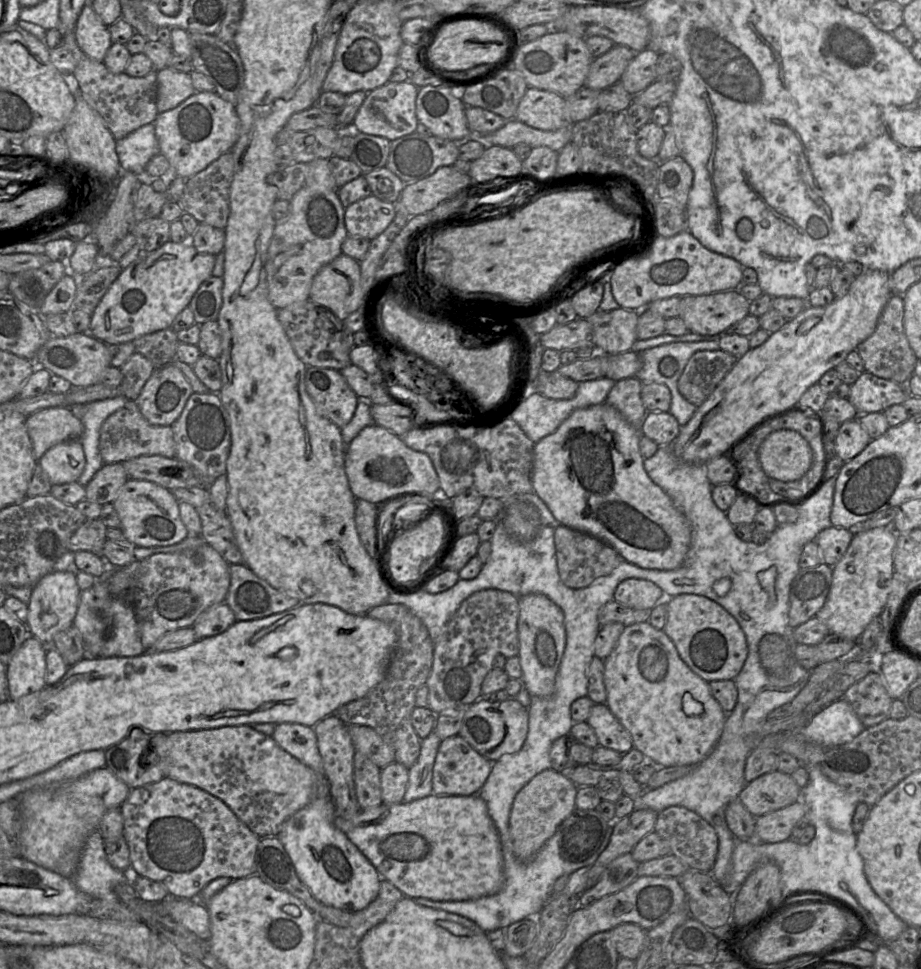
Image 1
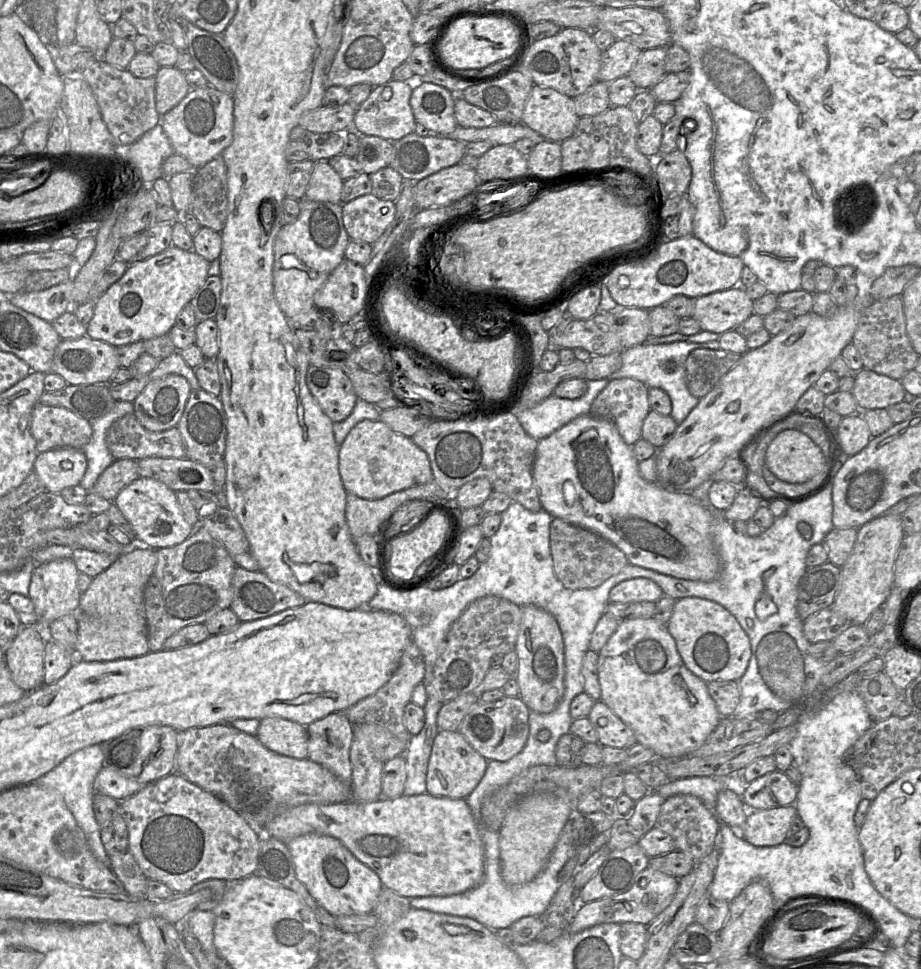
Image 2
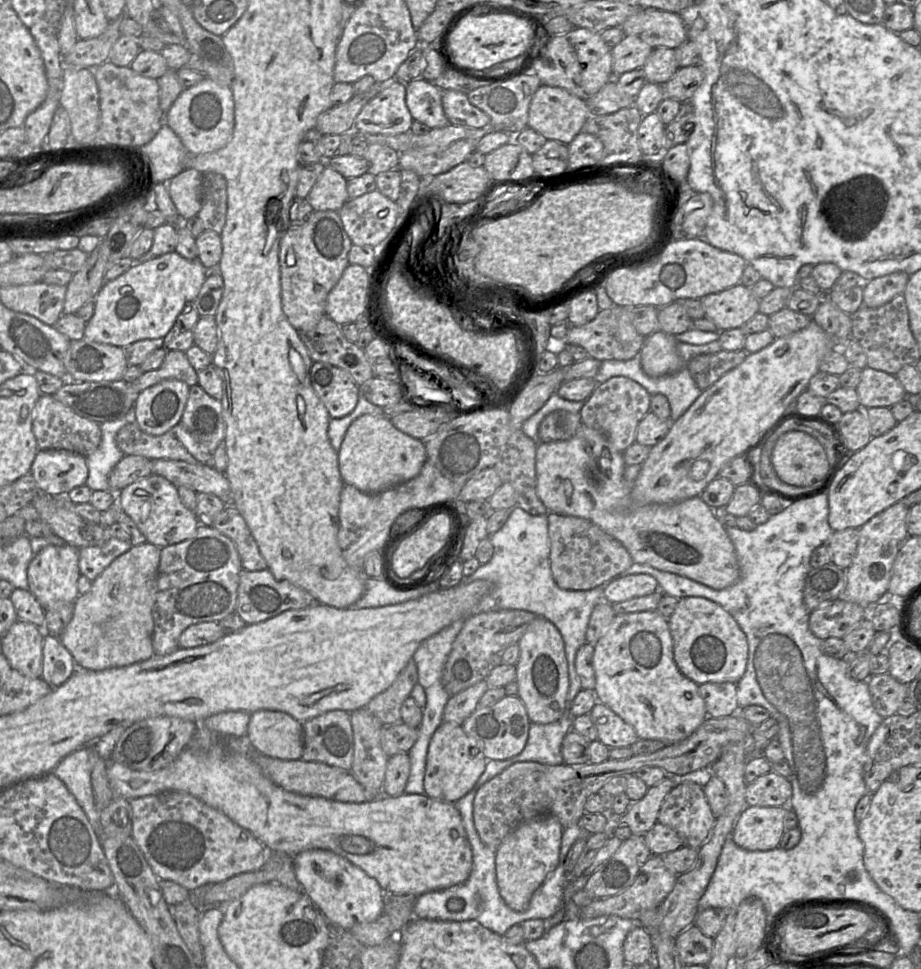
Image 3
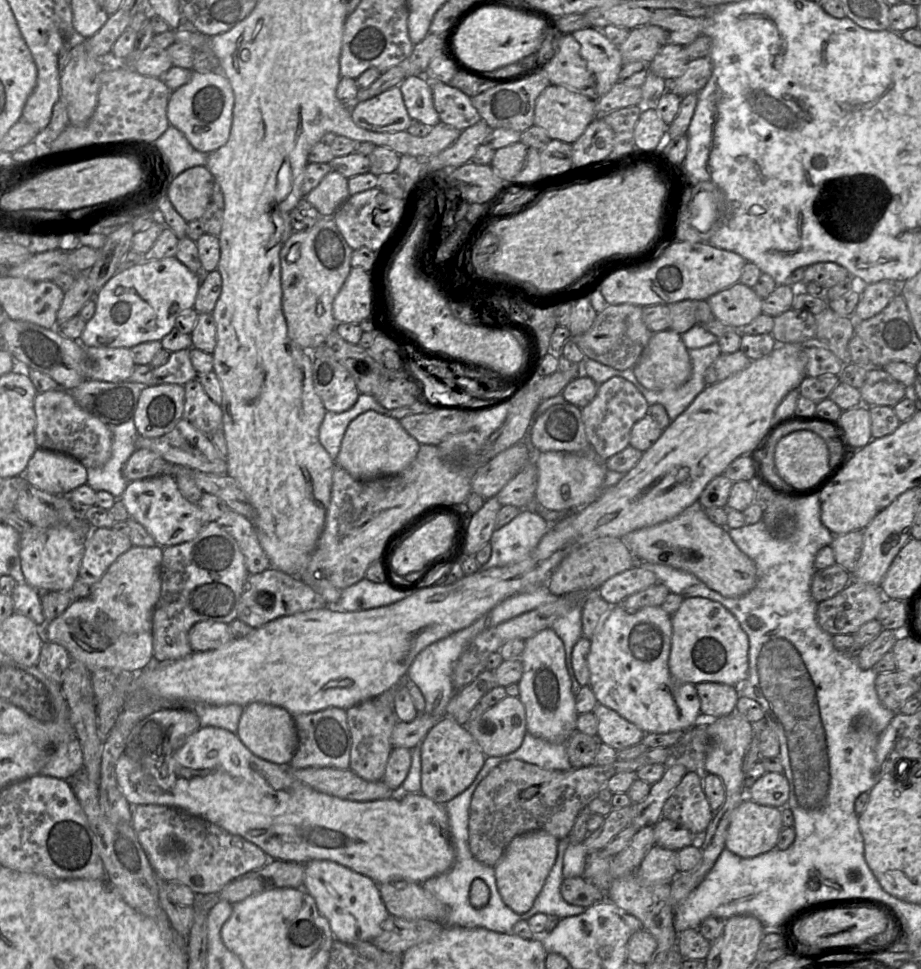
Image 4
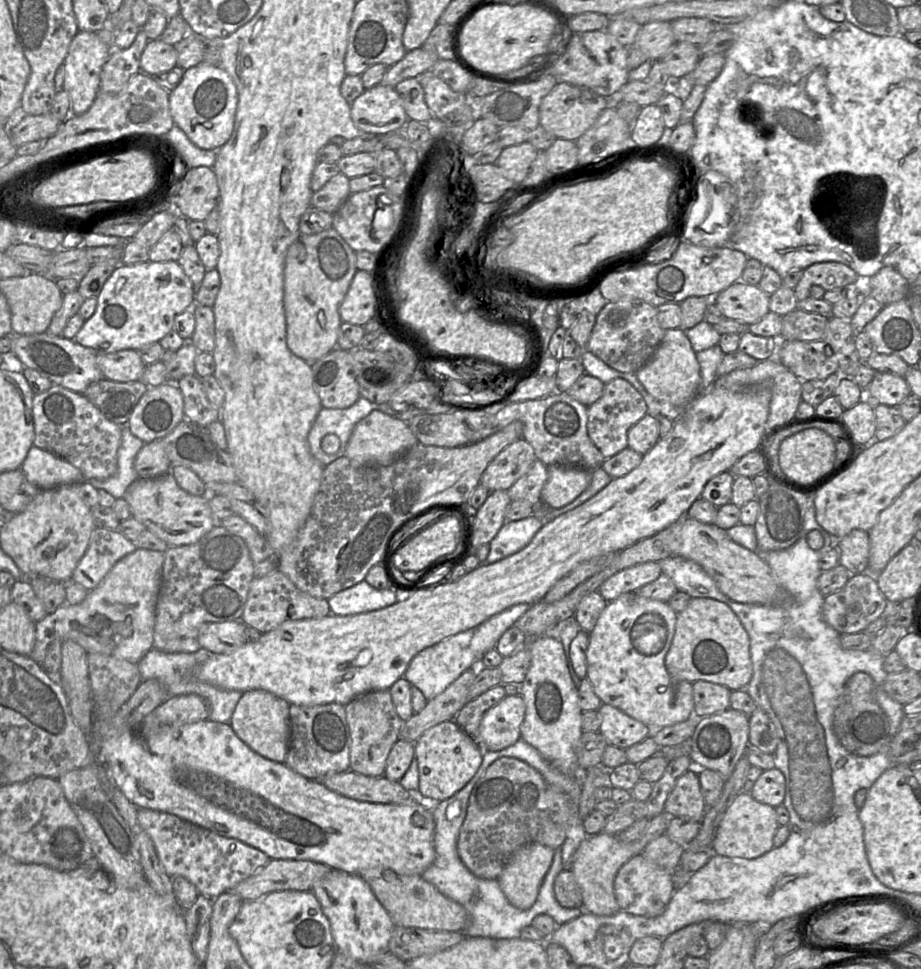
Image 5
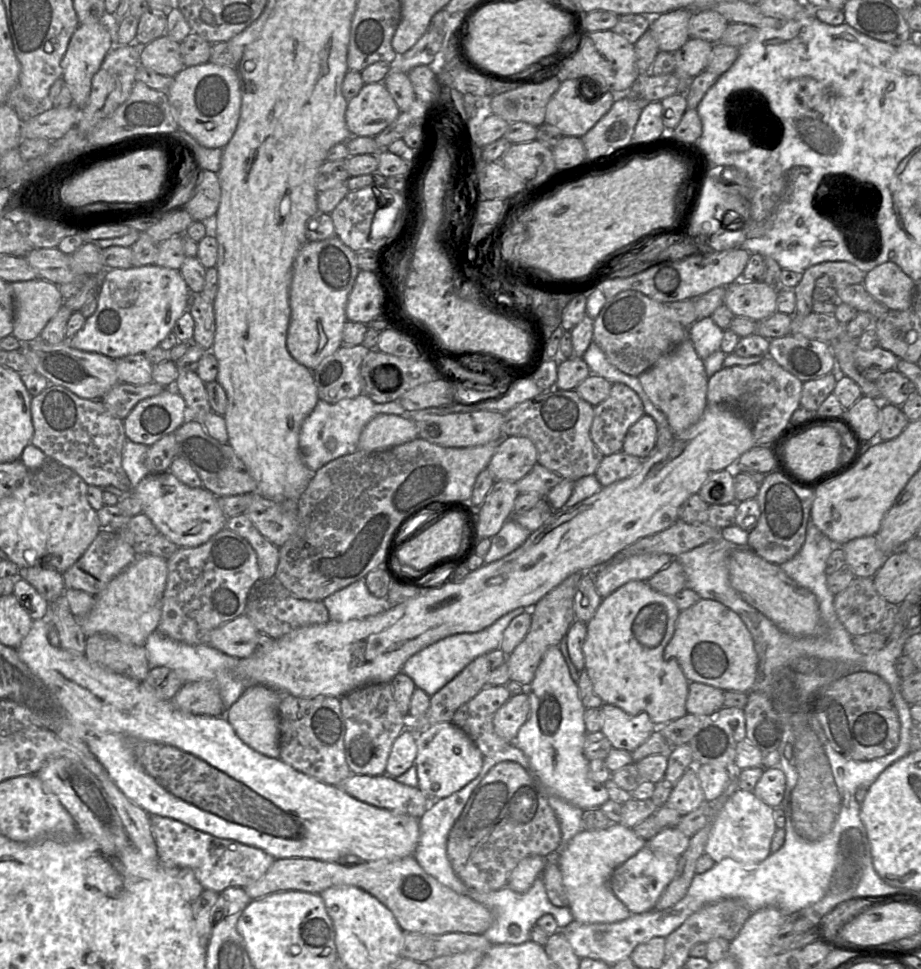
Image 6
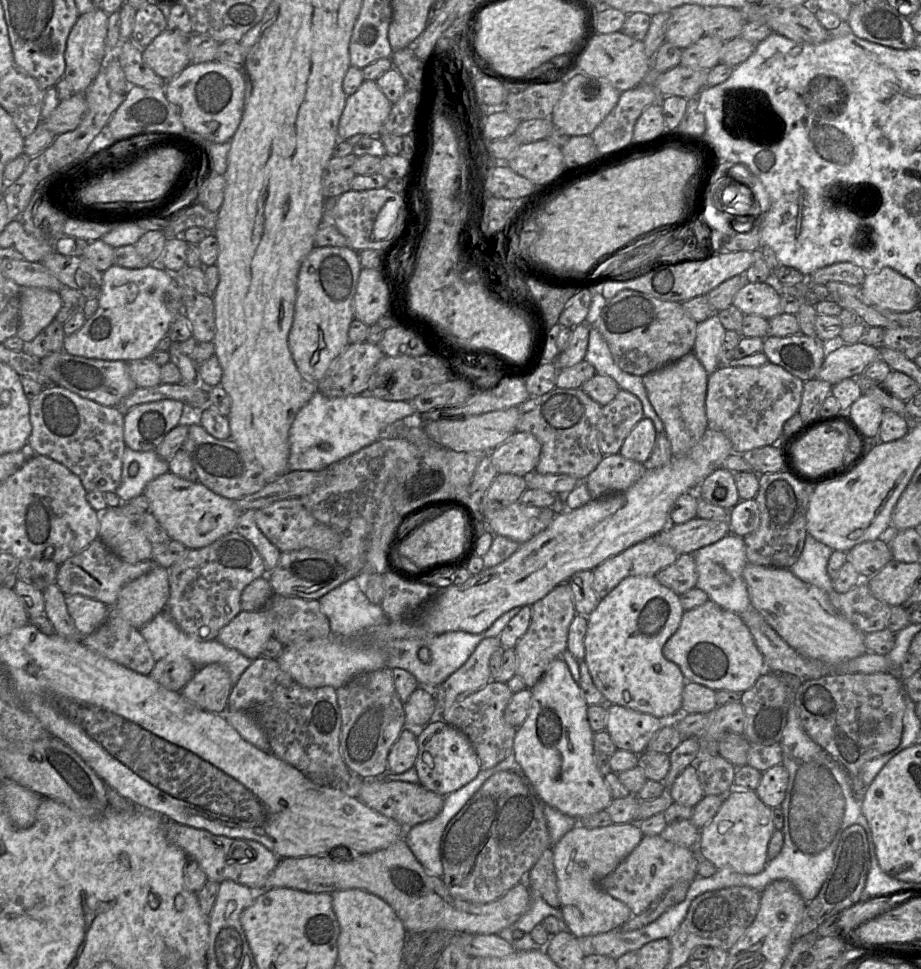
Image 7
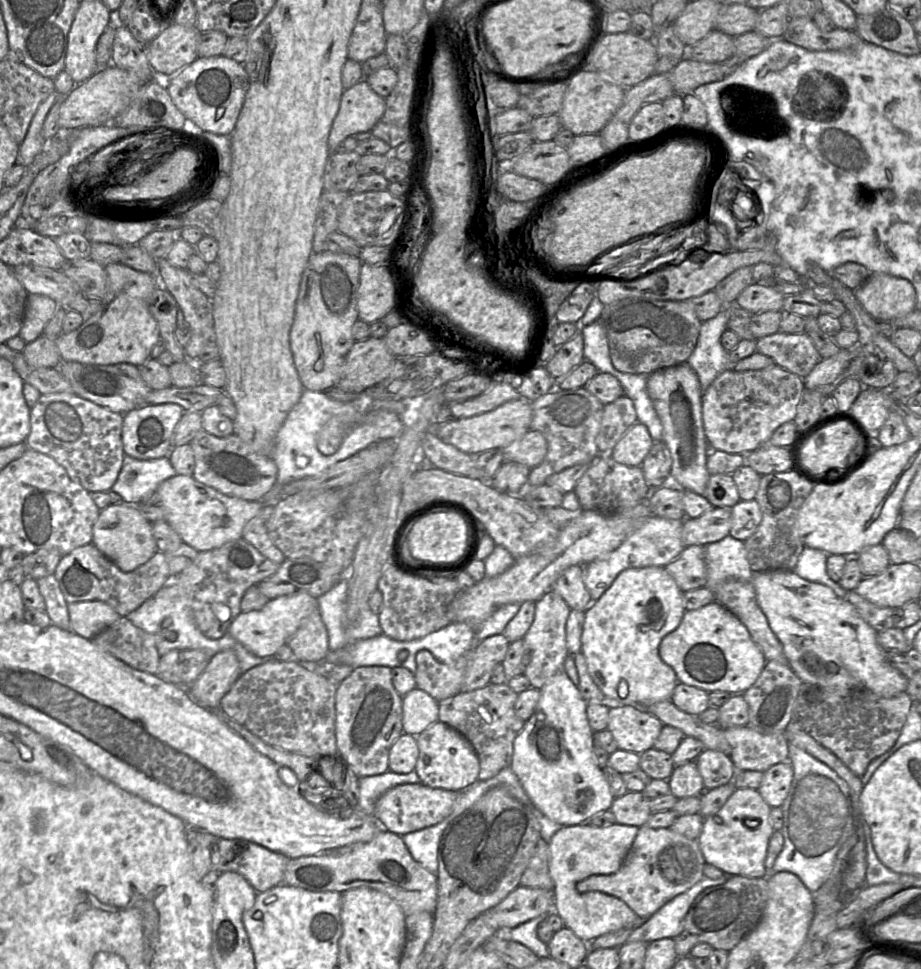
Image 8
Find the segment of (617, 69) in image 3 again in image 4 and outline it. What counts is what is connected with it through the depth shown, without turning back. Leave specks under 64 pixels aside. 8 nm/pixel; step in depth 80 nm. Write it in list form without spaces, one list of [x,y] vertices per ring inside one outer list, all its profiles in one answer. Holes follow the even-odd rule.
[[[644,25],[630,31],[628,38],[619,46],[624,64],[634,61],[650,63],[663,45],[663,32],[655,25]]]

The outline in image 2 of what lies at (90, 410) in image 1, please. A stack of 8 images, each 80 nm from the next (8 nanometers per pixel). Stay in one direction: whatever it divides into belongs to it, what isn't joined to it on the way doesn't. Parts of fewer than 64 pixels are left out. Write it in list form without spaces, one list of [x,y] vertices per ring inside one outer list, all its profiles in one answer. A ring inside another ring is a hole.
[[[117,401],[116,405],[102,417],[88,420],[93,434],[90,442],[81,449],[87,459],[87,469],[80,482],[88,492],[91,492],[101,473],[114,462],[114,457],[106,445],[106,433],[111,424],[126,414],[134,413],[133,402]]]

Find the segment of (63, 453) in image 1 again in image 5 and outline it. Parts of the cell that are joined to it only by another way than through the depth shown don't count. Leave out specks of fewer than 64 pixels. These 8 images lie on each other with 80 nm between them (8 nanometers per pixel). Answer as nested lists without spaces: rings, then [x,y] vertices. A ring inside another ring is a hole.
[[[34,445],[29,449],[21,470],[27,480],[40,489],[87,481],[71,463]]]

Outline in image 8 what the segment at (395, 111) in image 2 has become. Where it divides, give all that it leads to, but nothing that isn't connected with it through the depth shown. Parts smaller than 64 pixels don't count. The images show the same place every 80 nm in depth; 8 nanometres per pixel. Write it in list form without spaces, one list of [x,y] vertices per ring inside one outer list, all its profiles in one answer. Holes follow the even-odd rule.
[[[366,79],[344,90],[329,133],[329,156],[347,137],[371,131],[382,119],[385,108],[385,98],[378,95]]]

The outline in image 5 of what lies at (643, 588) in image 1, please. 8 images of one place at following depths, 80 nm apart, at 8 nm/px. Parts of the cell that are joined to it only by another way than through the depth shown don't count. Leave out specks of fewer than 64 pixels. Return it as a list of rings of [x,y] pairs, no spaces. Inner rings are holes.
[[[649,561],[625,568],[602,583],[599,594],[607,602],[617,599],[621,594],[636,592],[644,585],[655,581],[662,574],[658,562]]]

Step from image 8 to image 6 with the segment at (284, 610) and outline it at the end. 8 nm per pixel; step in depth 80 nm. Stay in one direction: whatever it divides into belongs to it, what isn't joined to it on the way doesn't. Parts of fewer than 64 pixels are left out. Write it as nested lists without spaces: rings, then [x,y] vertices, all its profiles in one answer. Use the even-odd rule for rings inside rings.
[[[245,615],[234,618],[213,629],[209,645],[237,659],[247,658],[255,653],[258,630]]]

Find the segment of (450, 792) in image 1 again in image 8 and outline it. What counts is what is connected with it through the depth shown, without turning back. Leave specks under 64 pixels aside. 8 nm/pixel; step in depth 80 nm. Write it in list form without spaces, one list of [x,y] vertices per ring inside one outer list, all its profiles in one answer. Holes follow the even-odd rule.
[[[437,721],[415,737],[419,748],[415,771],[420,783],[431,788],[460,792],[478,780],[478,755],[471,743],[458,731]]]

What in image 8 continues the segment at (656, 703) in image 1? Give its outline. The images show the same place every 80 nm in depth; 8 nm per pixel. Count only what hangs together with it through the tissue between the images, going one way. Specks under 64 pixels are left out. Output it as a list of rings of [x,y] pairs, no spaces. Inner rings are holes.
[[[659,566],[622,571],[604,594],[588,606],[581,636],[581,652],[590,676],[605,695],[607,703],[647,710],[654,703],[671,700],[679,681],[675,671],[661,660],[659,645],[667,634],[678,628],[685,612],[684,592],[665,567]]]

